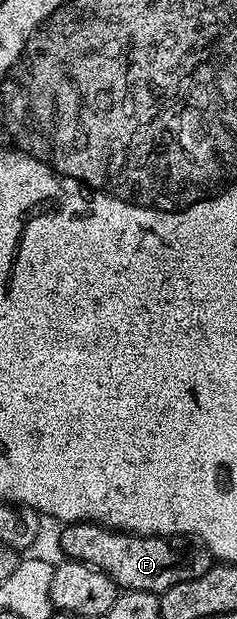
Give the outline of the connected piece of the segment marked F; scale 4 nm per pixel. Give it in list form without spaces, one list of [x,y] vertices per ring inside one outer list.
[[[71,522],[60,527],[61,550],[71,562],[82,562],[102,570],[121,590],[135,592],[163,593],[171,584],[179,584],[188,578],[203,576],[215,565],[215,559],[208,549],[193,550],[189,554],[189,566],[167,538],[150,538],[148,534],[130,534],[101,526],[98,522]]]

